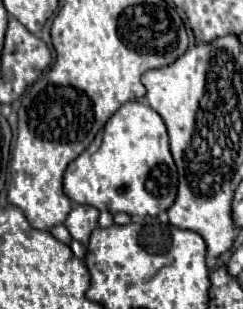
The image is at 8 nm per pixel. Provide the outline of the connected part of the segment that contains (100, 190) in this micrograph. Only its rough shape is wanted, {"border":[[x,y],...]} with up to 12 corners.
{"border":[[122,104],[68,164],[64,194],[110,214],[174,202],[166,126]]}

